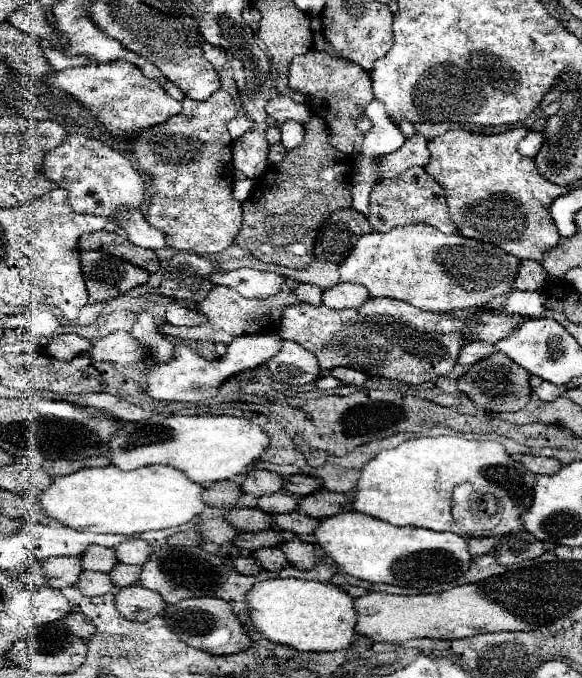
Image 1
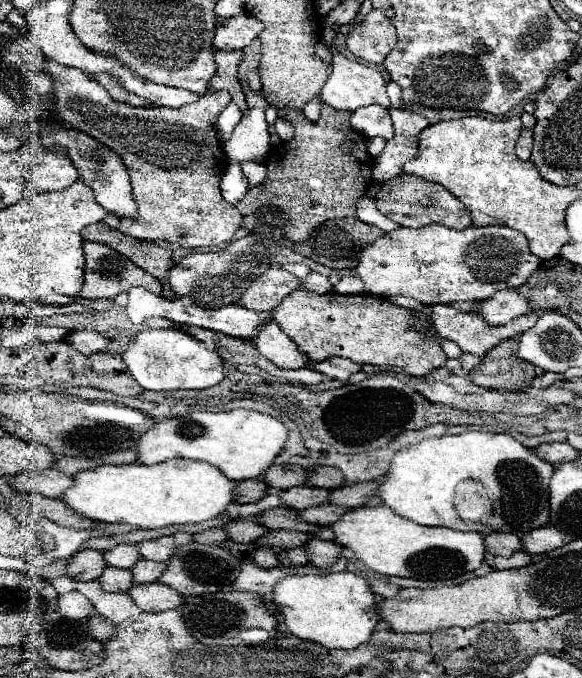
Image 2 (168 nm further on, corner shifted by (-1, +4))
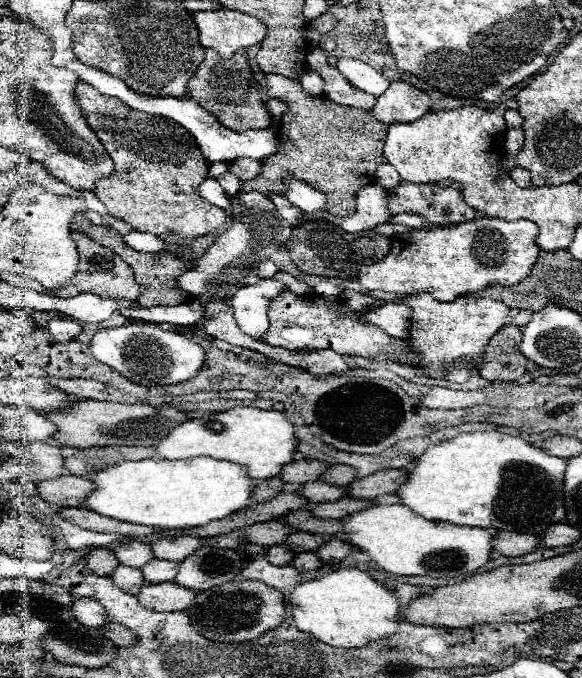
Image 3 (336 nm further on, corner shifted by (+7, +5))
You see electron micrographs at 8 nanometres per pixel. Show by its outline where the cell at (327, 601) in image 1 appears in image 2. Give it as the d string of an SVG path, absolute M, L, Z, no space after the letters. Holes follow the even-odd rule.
M354 572L288 576L278 582L274 600L282 610L282 622L294 636L318 642L324 648L356 648L370 640L372 630L380 622L380 614L376 612L376 594L370 590L370 584Z

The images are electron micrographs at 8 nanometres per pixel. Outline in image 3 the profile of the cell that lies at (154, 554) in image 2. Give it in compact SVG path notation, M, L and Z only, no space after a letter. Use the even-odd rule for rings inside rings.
M178 535L178 537L162 537L150 543L150 549L156 559L168 559L168 561L182 561L190 553L194 553L198 547L204 545L204 539L196 539L190 535Z

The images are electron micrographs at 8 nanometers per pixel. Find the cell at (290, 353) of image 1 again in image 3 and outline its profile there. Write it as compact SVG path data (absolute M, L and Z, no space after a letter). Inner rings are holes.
M264 279L258 281L256 285L240 287L238 293L230 299L230 305L234 309L234 319L246 335L264 341L262 335L268 331L266 311L268 311L270 297L276 297L282 289L284 283L276 279Z

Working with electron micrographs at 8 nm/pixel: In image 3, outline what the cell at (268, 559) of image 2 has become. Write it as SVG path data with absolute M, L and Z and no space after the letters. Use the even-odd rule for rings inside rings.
M272 545L264 555L272 565L288 565L294 553L286 545Z

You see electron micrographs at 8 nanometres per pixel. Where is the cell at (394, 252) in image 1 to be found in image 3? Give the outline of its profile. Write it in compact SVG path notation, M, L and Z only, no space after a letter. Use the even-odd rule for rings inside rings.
M474 219L458 225L444 225L432 229L412 229L408 233L396 235L392 239L390 253L378 261L376 265L364 265L358 273L358 281L366 293L386 291L394 295L412 295L412 293L432 293L438 301L452 301L460 295L478 293L492 285L516 285L524 277L528 277L532 265L538 259L540 249L536 247L536 225L532 221L504 221L504 219Z

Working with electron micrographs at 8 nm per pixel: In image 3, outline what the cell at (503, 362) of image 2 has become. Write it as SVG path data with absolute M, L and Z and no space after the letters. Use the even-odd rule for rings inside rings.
M502 327L484 351L480 377L488 381L518 381L526 367L526 357L518 351L520 341L522 333L518 327Z

